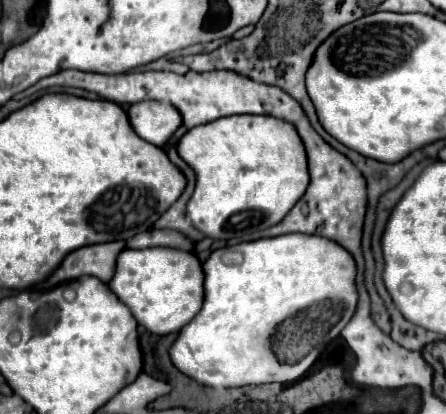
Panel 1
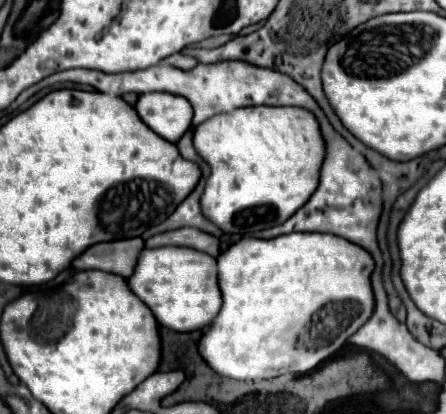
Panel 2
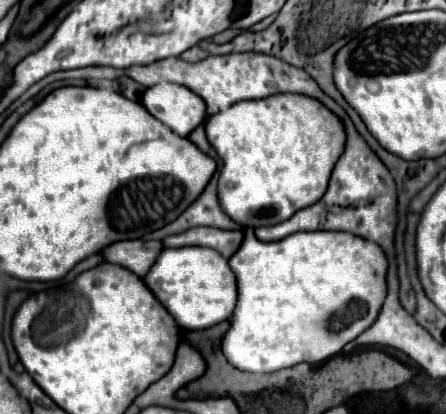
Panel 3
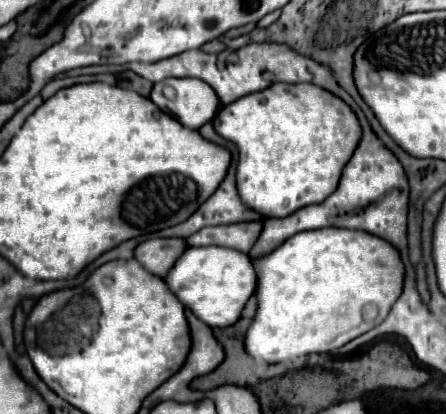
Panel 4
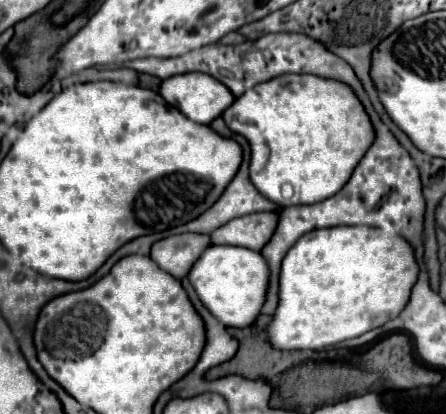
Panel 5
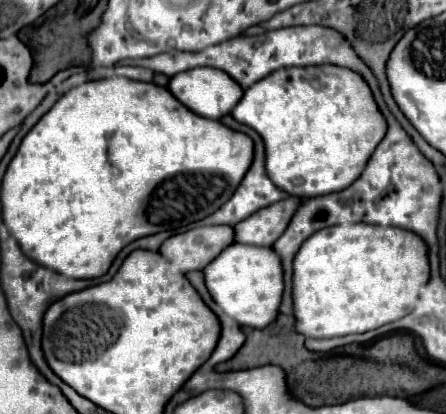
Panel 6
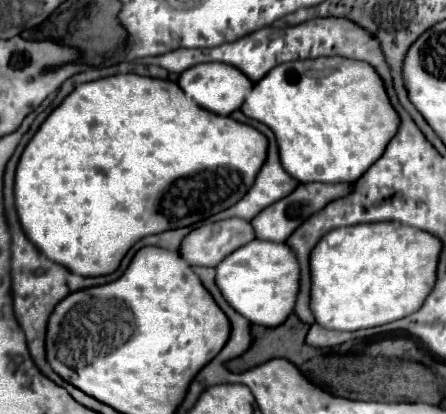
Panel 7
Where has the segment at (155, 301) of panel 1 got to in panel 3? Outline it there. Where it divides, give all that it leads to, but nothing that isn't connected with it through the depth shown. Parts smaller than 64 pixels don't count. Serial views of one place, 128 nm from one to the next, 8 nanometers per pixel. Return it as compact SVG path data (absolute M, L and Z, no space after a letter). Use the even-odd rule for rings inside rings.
M210 248L162 250L144 282L186 330L200 330L220 324L232 316L232 308L236 306L236 276L232 276L228 260Z

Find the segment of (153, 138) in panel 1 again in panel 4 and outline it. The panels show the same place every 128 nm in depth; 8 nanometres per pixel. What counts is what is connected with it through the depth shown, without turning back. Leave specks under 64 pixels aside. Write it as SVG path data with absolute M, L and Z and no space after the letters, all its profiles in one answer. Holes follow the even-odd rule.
M166 78L158 84L154 84L152 102L162 110L172 114L178 122L182 122L188 128L198 130L206 122L210 122L218 108L220 100L216 100L216 92L204 84L204 80L192 80L192 78ZM164 86L172 86L176 90L176 98L168 100L164 96Z

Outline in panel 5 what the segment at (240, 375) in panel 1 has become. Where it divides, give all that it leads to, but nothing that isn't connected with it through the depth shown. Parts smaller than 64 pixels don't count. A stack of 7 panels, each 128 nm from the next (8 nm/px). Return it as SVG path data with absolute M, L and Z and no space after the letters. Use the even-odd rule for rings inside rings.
M334 226L312 230L304 234L282 260L280 306L268 326L270 344L278 350L318 350L380 328L404 310L410 290L418 280L418 272L420 268L414 248L402 236L392 236L372 226Z

